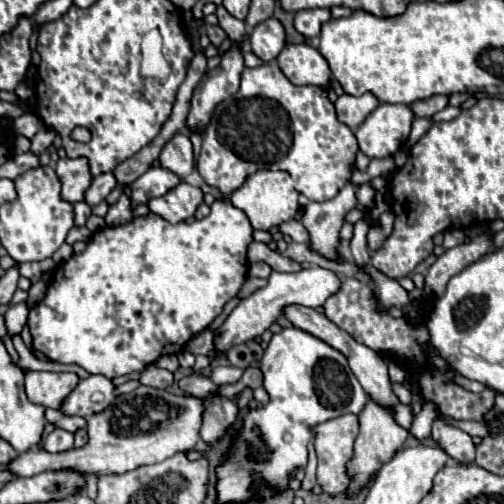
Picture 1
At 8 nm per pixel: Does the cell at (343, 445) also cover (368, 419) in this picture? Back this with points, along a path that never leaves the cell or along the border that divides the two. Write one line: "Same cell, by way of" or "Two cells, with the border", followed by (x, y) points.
Two cells, with the border (347, 494), (349, 487), (352, 484), (352, 475), (349, 475), (348, 464), (349, 461), (353, 459), (354, 444), (360, 429), (357, 412)

